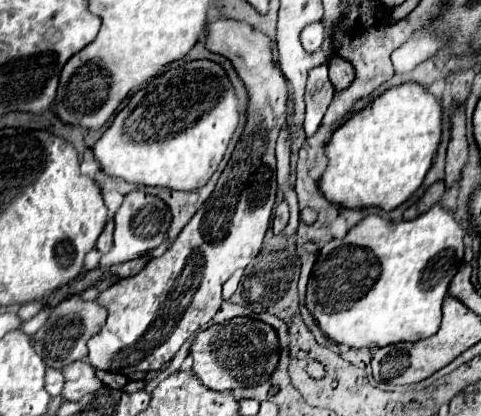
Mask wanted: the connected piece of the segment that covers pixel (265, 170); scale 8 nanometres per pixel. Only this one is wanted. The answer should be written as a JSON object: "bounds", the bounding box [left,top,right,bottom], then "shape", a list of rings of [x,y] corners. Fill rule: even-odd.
{"bounds":[88,17,288,375],"shape":[[[220,17],[206,25],[206,49],[226,57],[234,65],[236,75],[248,91],[246,125],[226,169],[222,171],[216,183],[214,193],[208,197],[204,207],[198,209],[198,213],[190,219],[186,229],[182,229],[182,233],[170,245],[170,249],[162,257],[150,261],[140,273],[120,279],[116,285],[102,291],[102,295],[98,297],[108,307],[108,319],[102,331],[88,341],[88,363],[94,369],[104,369],[120,375],[162,369],[162,365],[176,355],[182,343],[190,339],[196,331],[200,331],[216,315],[222,303],[222,285],[226,283],[226,279],[238,267],[246,267],[262,251],[262,241],[270,227],[270,215],[276,199],[274,149],[278,133],[286,125],[288,117],[288,81],[272,59],[272,45],[272,37],[242,21]]]}

